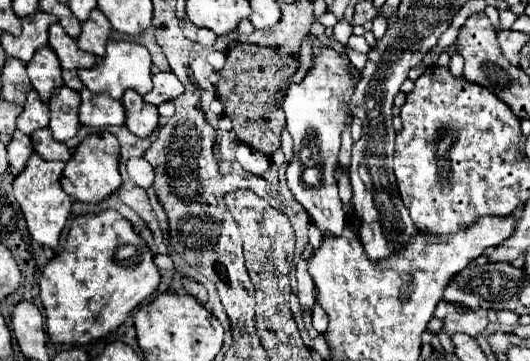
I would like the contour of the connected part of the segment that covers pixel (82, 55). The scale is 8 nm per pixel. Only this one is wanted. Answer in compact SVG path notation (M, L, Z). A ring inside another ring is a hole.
M59 23L49 27L49 45L53 47L53 51L57 53L57 57L61 61L65 85L75 89L75 91L83 89L85 85L79 81L77 69L83 69L83 67L91 69L91 67L95 67L97 65L97 57L91 55L91 53L81 51L77 47L77 41L71 39Z

